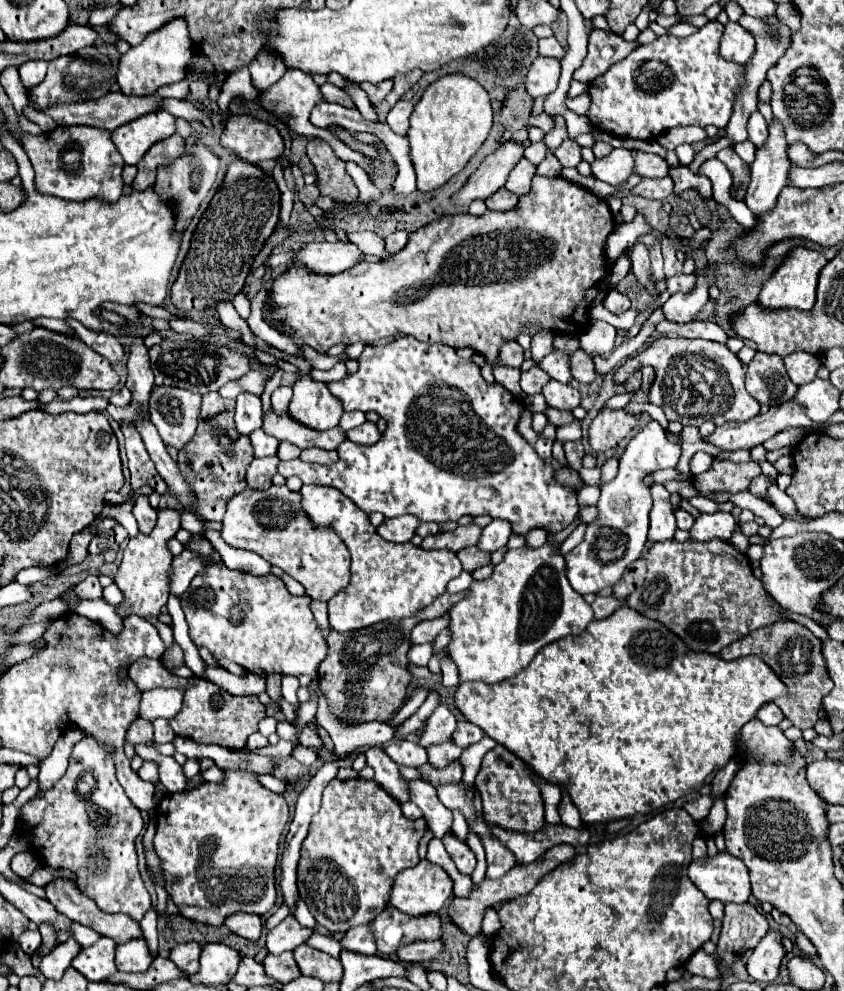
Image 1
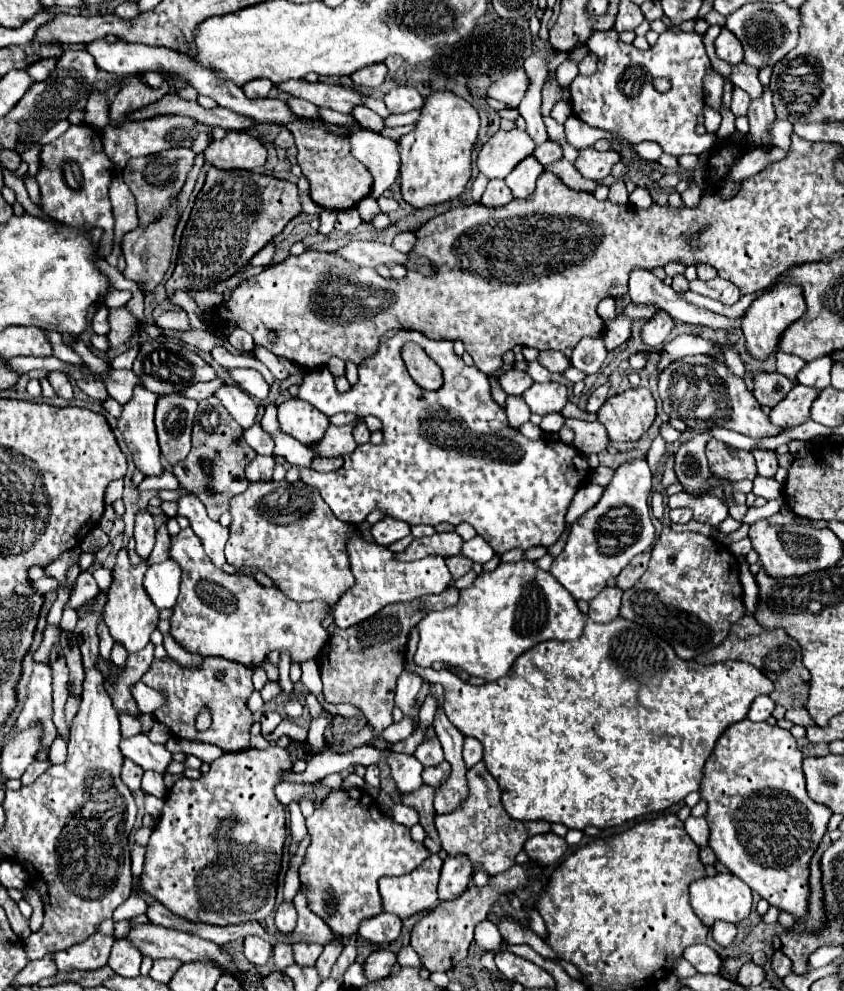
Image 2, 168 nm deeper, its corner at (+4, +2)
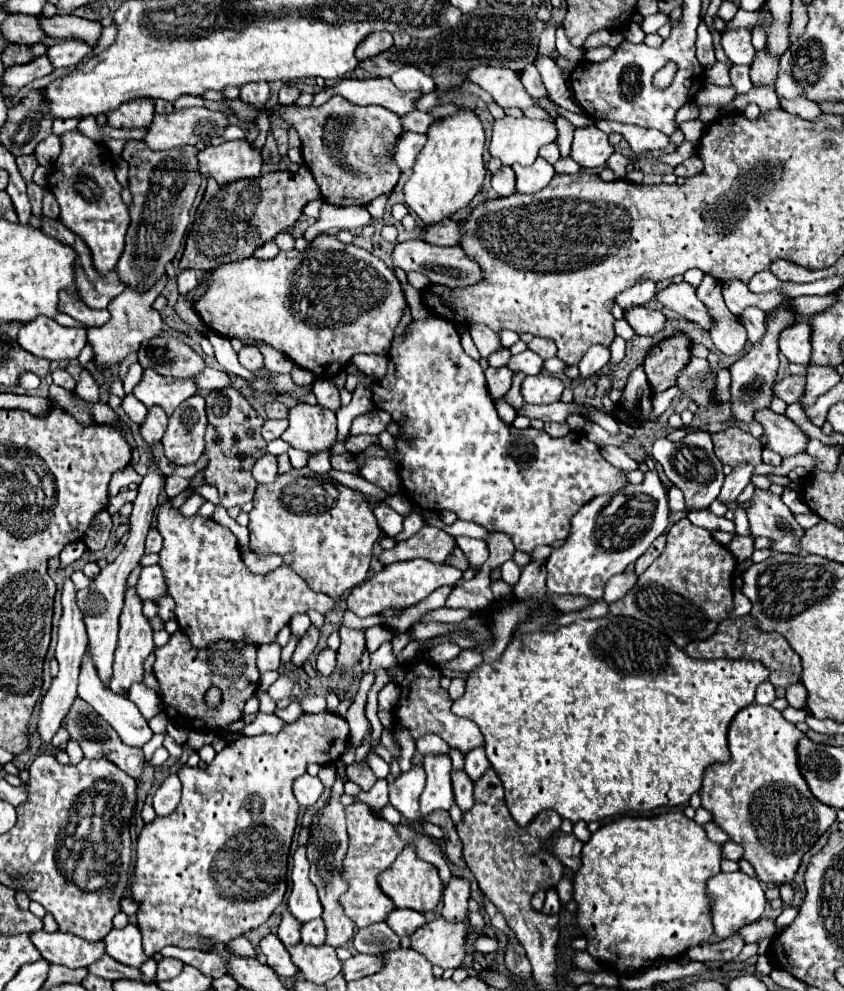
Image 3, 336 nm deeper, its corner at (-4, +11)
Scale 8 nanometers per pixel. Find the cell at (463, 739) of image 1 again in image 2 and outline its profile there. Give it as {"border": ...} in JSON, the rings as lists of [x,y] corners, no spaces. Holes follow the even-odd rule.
{"border":[[[465,736],[465,740],[463,740],[463,758],[465,758],[467,768],[475,766],[483,758],[483,746],[473,736]]]}

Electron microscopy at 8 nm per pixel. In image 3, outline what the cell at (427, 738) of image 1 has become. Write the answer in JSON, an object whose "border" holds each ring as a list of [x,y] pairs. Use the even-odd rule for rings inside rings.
{"border":[[[425,755],[423,765],[427,773],[427,785],[421,795],[421,813],[429,815],[435,809],[449,811],[455,803],[449,755]]]}

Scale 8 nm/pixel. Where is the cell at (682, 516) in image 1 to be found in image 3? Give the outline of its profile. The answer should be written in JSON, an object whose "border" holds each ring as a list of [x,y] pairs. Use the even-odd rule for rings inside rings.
{"border":[[[689,433],[685,439],[673,443],[669,439],[657,439],[653,443],[653,457],[661,463],[665,475],[669,477],[671,485],[683,491],[687,509],[707,509],[711,501],[717,499],[719,489],[723,485],[723,469],[721,461],[717,459],[713,445],[711,445],[711,435],[709,433]]]}

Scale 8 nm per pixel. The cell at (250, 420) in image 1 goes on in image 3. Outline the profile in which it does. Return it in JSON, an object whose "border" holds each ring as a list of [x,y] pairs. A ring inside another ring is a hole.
{"border":[[[205,367],[201,373],[197,373],[193,377],[193,381],[199,391],[213,391],[213,389],[223,389],[229,385],[229,377],[223,371],[209,369],[209,367]]]}

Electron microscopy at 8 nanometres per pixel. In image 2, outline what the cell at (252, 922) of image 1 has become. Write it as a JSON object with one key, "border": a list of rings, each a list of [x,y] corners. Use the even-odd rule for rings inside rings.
{"border":[[[247,936],[245,938],[245,958],[255,964],[255,966],[263,966],[269,960],[271,954],[271,946],[269,942],[265,942],[261,936]]]}

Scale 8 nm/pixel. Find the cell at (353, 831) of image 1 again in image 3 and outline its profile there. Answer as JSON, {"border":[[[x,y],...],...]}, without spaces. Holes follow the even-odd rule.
{"border":[[[353,803],[347,807],[347,831],[349,831],[349,851],[347,851],[349,889],[343,895],[343,909],[345,909],[347,917],[351,917],[359,929],[385,921],[387,915],[395,909],[395,905],[391,905],[391,899],[379,889],[377,875],[391,867],[391,863],[397,859],[397,855],[401,853],[401,849],[407,843],[413,843],[417,847],[419,857],[433,863],[439,869],[439,877],[441,877],[443,887],[447,887],[447,883],[451,881],[451,871],[449,871],[445,857],[441,855],[439,845],[435,845],[431,837],[419,835],[411,825],[393,827],[385,819],[373,817],[365,803]]]}

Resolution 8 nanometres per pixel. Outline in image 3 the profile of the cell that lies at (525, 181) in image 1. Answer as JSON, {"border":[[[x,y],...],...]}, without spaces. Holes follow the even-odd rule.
{"border":[[[537,157],[537,161],[529,167],[513,165],[513,171],[517,175],[517,193],[537,193],[541,191],[555,175],[553,167]]]}

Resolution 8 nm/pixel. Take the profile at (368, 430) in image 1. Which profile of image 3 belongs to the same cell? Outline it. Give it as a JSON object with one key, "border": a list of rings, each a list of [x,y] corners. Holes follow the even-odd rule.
{"border":[[[373,409],[365,415],[359,415],[353,419],[351,423],[351,429],[349,429],[349,435],[363,435],[363,433],[369,433],[369,435],[379,435],[381,431],[387,429],[387,425],[391,423],[391,415],[381,411],[381,409]]]}

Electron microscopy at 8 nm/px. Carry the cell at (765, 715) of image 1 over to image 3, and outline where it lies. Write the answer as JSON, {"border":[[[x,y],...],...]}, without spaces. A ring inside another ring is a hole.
{"border":[[[763,681],[757,687],[757,695],[755,695],[755,703],[759,705],[769,705],[775,699],[775,687],[769,681]]]}

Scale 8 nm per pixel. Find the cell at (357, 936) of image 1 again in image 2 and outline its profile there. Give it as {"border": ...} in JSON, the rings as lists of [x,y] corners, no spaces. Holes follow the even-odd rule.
{"border":[[[381,912],[375,918],[363,920],[357,930],[357,936],[373,944],[383,944],[383,942],[397,940],[399,932],[401,932],[401,920],[395,914]]]}

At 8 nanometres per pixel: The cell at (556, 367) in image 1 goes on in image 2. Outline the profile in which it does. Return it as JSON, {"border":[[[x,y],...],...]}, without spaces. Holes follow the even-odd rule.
{"border":[[[529,362],[527,374],[529,374],[535,382],[551,382],[551,372],[549,372],[545,366],[541,366],[539,362]]]}

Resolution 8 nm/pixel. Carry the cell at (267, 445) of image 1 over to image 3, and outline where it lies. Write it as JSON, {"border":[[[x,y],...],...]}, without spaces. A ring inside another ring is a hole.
{"border":[[[267,419],[263,425],[263,439],[265,441],[273,441],[279,439],[283,435],[283,431],[287,429],[287,419]]]}

